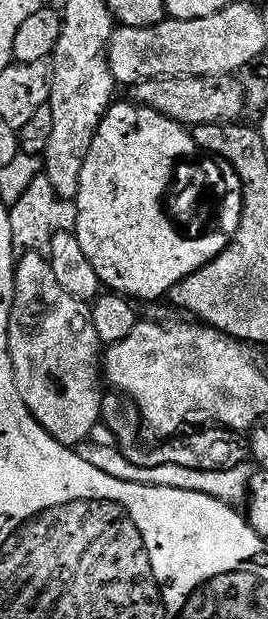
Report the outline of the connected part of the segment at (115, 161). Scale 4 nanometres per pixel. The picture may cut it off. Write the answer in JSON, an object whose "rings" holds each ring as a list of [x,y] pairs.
{"rings":[[[132,101],[114,102],[113,106],[103,117],[103,121],[99,125],[99,129],[95,133],[95,141],[91,141],[91,149],[87,153],[87,161],[83,161],[83,177],[79,181],[79,193],[76,197],[76,205],[78,211],[78,219],[75,234],[79,241],[79,246],[83,249],[83,254],[87,256],[87,261],[91,261],[91,266],[95,268],[95,273],[99,273],[99,281],[102,288],[108,289],[110,292],[128,297],[130,300],[137,299],[161,299],[164,300],[169,294],[169,290],[175,285],[179,285],[179,281],[183,281],[183,277],[191,277],[191,273],[195,273],[199,269],[203,269],[203,265],[207,265],[215,257],[219,257],[233,243],[234,235],[242,223],[242,182],[239,181],[238,174],[232,168],[226,168],[225,175],[221,177],[221,196],[219,199],[219,208],[217,214],[217,222],[221,225],[221,231],[209,231],[201,237],[201,243],[185,243],[185,239],[177,239],[177,235],[173,235],[173,231],[169,228],[169,223],[165,223],[164,217],[161,215],[159,200],[161,191],[165,187],[165,183],[169,183],[169,171],[173,171],[173,159],[181,159],[181,154],[189,155],[189,151],[196,149],[197,143],[193,140],[192,134],[182,124],[177,123],[173,119],[168,119],[163,113],[159,113],[150,107],[142,107]]]}

